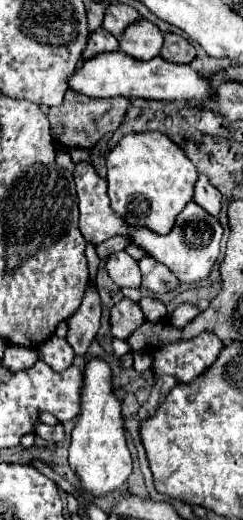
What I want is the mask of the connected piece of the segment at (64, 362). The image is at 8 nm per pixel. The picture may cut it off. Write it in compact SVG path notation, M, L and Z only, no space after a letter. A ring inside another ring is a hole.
M53 335L53 339L41 343L37 349L37 355L41 361L45 361L55 371L65 371L73 363L73 347L67 343L67 339L59 339Z

